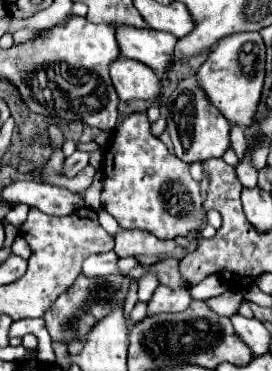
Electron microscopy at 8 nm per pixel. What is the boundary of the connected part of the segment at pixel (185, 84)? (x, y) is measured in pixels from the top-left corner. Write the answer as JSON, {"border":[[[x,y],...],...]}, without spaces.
{"border":[[[192,74],[178,82],[172,96],[164,102],[162,112],[168,122],[168,134],[174,142],[174,152],[184,162],[200,162],[208,158],[220,158],[230,146],[230,122],[210,102],[206,92],[198,84],[198,76]]]}

